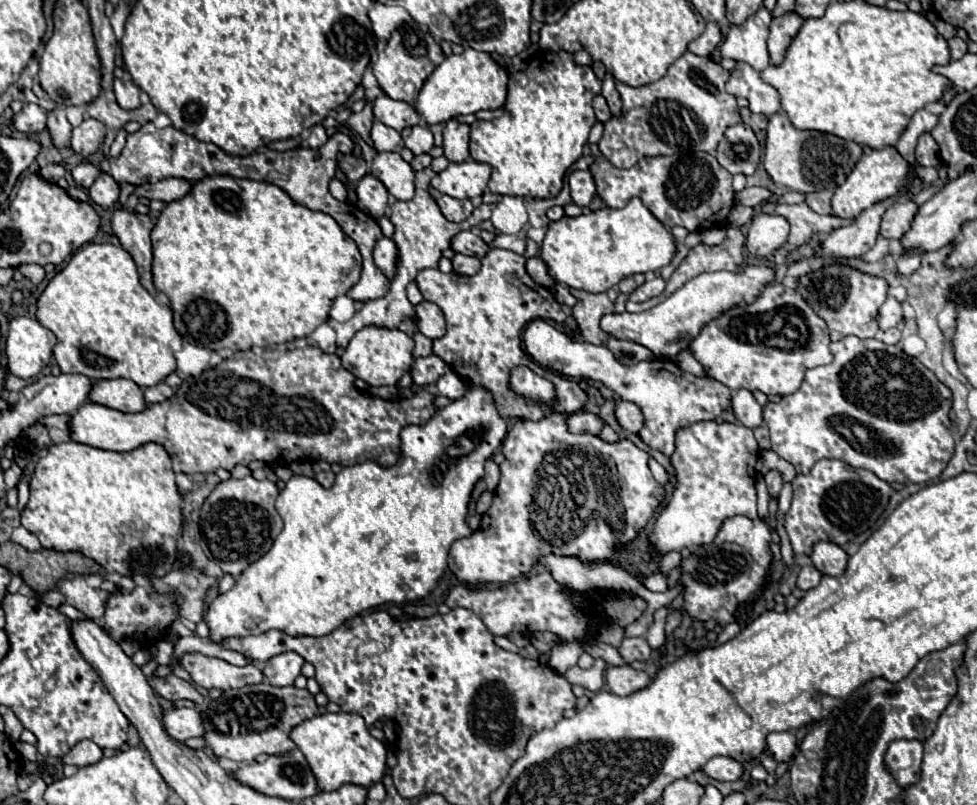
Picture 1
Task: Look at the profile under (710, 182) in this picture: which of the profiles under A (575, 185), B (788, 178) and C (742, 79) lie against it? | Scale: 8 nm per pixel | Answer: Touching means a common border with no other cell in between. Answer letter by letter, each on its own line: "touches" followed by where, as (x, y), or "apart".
A: touches (592, 180)
B: apart
C: apart

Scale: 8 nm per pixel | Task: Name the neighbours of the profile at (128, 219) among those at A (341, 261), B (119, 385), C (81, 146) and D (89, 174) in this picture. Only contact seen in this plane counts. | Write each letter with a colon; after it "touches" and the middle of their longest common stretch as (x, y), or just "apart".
A: touches (152, 261)
B: apart
C: apart
D: apart

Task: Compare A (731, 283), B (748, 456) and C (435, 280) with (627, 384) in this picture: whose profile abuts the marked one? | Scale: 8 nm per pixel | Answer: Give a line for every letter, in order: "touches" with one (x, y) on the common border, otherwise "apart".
A: touches (664, 359)
B: touches (685, 426)
C: touches (543, 367)

